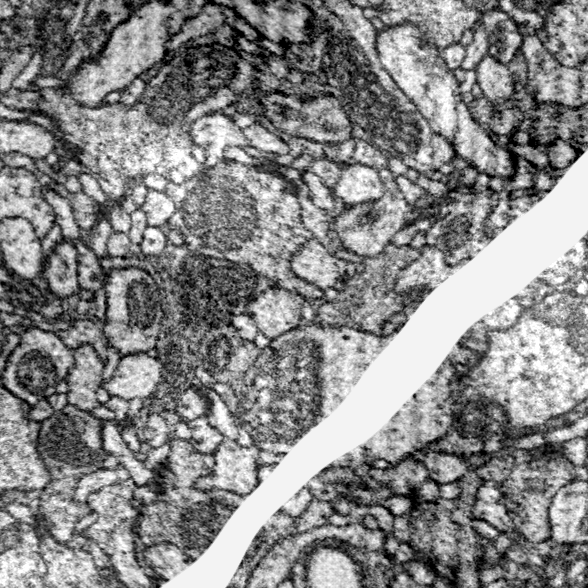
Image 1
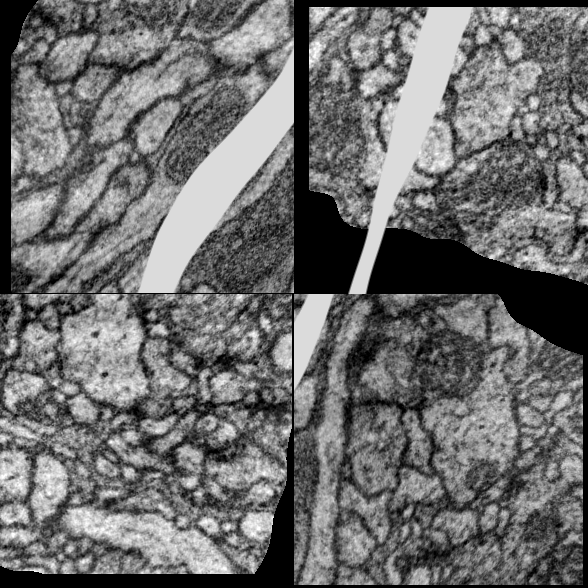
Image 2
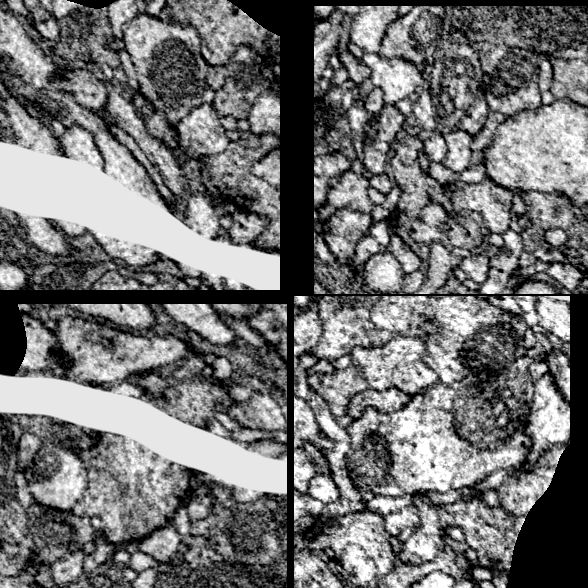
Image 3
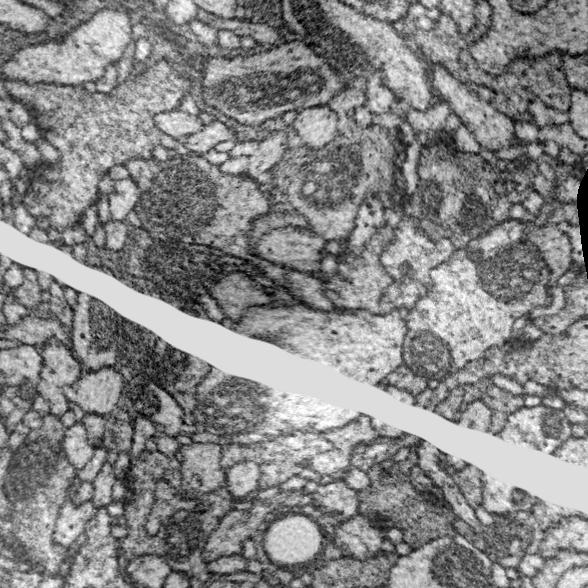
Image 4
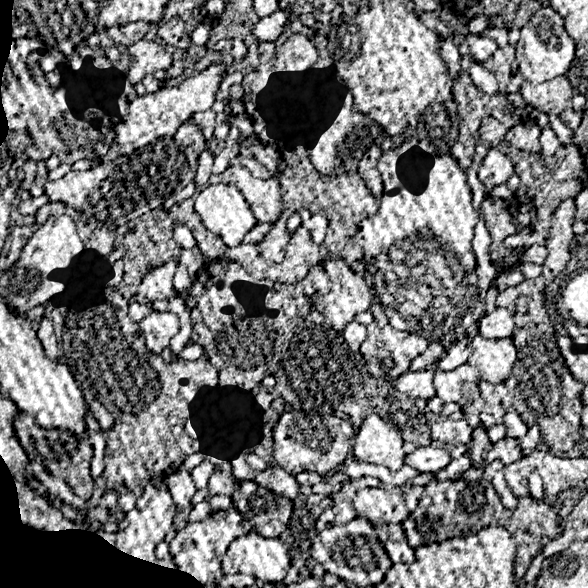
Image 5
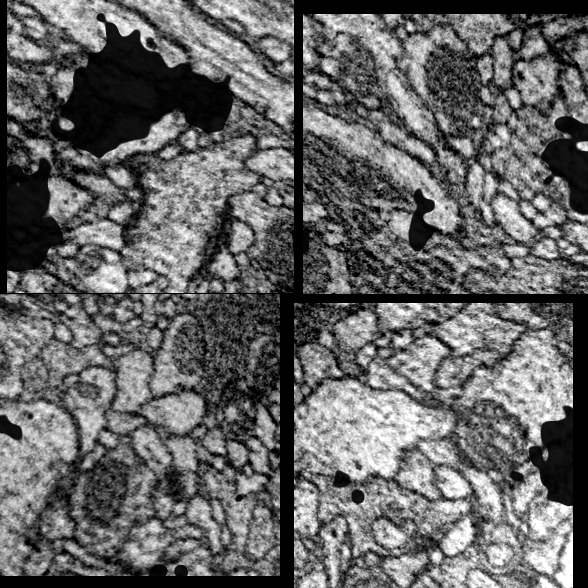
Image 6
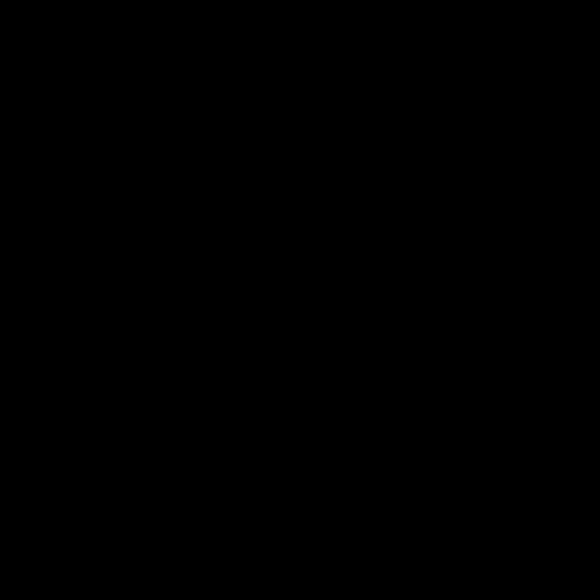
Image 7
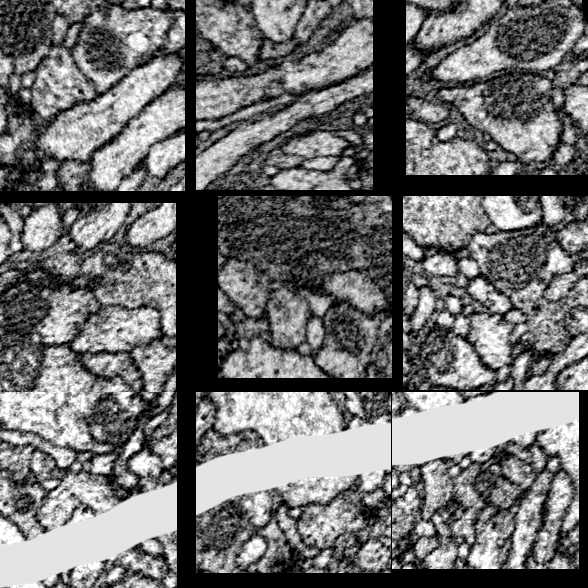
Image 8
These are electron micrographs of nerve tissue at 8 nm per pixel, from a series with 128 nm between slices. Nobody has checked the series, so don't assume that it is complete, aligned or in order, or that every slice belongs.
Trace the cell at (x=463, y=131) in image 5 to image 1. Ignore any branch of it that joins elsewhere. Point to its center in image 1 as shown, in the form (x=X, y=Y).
(x=454, y=443)

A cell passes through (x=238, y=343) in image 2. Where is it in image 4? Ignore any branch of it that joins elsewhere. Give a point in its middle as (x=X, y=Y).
(x=336, y=497)

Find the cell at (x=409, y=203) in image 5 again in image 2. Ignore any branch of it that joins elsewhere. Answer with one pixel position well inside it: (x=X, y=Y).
(x=100, y=349)

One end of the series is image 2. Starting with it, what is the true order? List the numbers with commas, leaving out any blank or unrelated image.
2, 8, 3, 6, 4, 1, 5

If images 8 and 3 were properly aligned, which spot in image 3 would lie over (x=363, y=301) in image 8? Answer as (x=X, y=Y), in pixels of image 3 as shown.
(x=501, y=41)

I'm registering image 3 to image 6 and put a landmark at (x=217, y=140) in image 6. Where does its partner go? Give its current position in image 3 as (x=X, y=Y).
(x=225, y=373)

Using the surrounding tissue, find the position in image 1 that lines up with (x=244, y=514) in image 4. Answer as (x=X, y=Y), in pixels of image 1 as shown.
(x=289, y=546)

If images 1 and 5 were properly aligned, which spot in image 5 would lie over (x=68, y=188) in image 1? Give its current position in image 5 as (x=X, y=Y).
(x=203, y=489)

